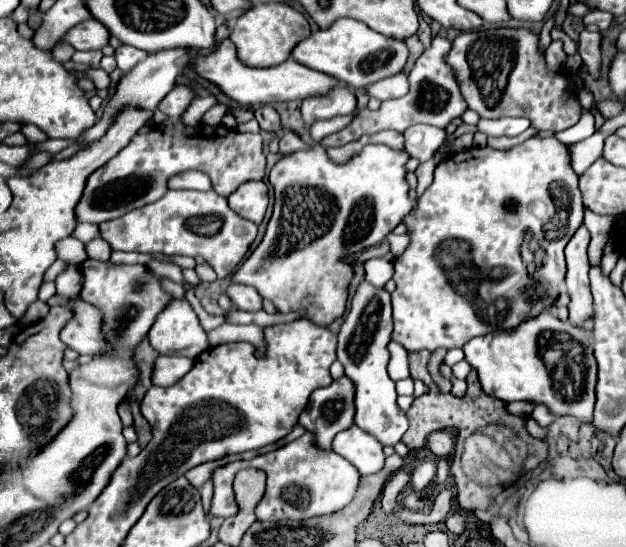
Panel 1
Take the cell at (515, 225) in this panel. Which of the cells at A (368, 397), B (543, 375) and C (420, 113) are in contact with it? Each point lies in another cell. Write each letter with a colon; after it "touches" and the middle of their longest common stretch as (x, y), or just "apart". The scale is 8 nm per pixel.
A: touches (392, 317)
B: touches (507, 329)
C: apart

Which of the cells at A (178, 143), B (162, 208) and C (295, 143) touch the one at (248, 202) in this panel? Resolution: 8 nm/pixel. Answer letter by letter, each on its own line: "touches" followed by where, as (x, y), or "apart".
A: touches (243, 183)
B: touches (238, 214)
C: apart

